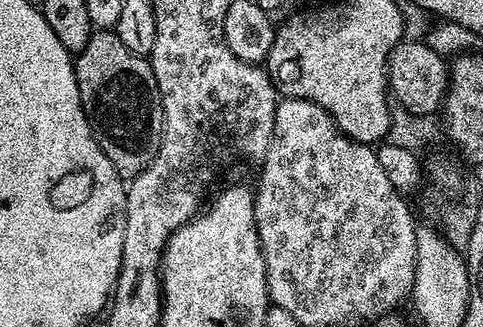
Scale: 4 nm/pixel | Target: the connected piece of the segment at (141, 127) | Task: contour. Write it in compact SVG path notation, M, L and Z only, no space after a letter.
M96 29L89 44L85 44L85 48L74 55L73 61L83 111L97 144L101 144L105 156L109 156L113 168L117 168L124 180L136 178L138 174L145 172L145 168L149 168L149 164L157 156L163 135L163 96L157 88L150 61L142 54L129 52L129 48L121 44L114 29Z

